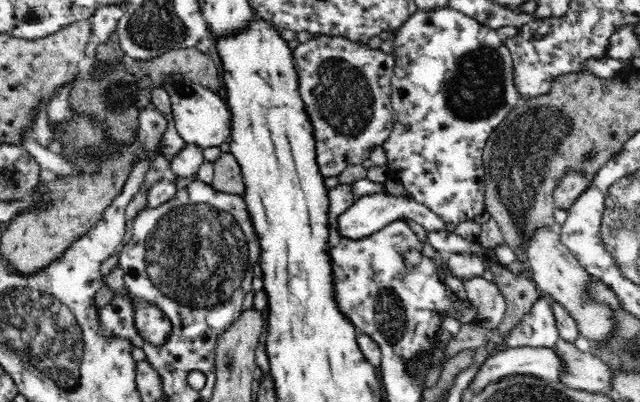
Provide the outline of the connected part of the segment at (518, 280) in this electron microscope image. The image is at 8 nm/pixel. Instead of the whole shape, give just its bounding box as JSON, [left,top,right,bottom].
[491,267,540,337]

